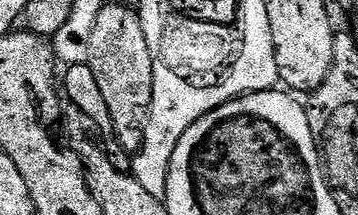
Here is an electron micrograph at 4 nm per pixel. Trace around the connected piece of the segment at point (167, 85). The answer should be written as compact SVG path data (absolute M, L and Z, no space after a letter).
M262 16L262 34L260 36L260 46L254 50L244 50L245 54L252 54L250 58L242 57L236 64L236 72L225 77L225 82L229 82L227 91L222 93L219 86L212 84L210 93L197 93L182 88L181 79L175 78L169 70L159 68L160 76L153 88L152 104L149 108L149 118L145 124L144 144L140 150L131 157L130 173L138 184L143 185L152 196L165 199L167 192L167 172L170 170L172 156L175 154L176 145L180 142L180 137L191 127L202 115L223 106L226 102L242 97L245 94L255 94L258 91L268 91L275 89L281 78L279 68L276 65L275 45L272 43L272 32L269 24L266 24L266 16Z

